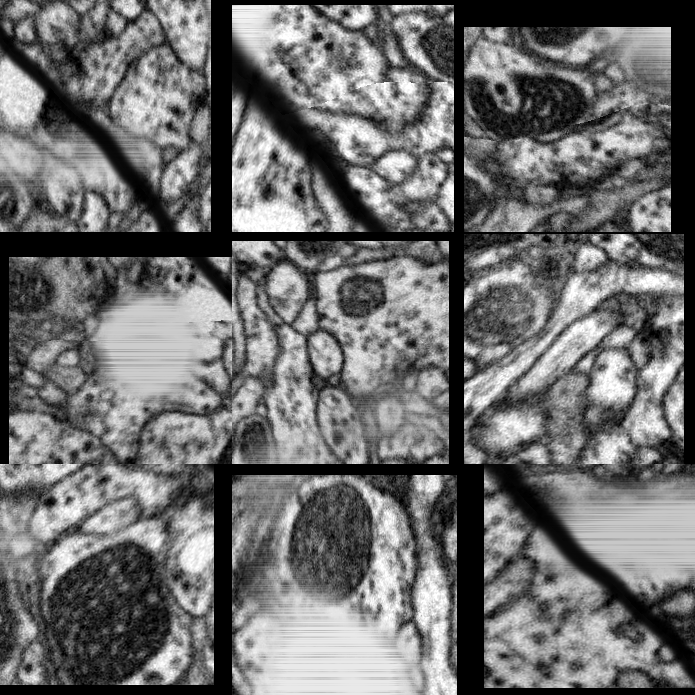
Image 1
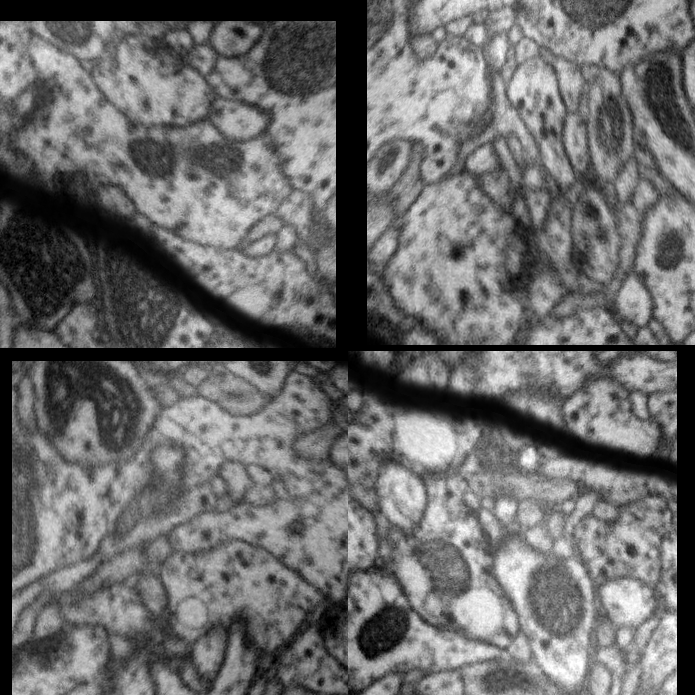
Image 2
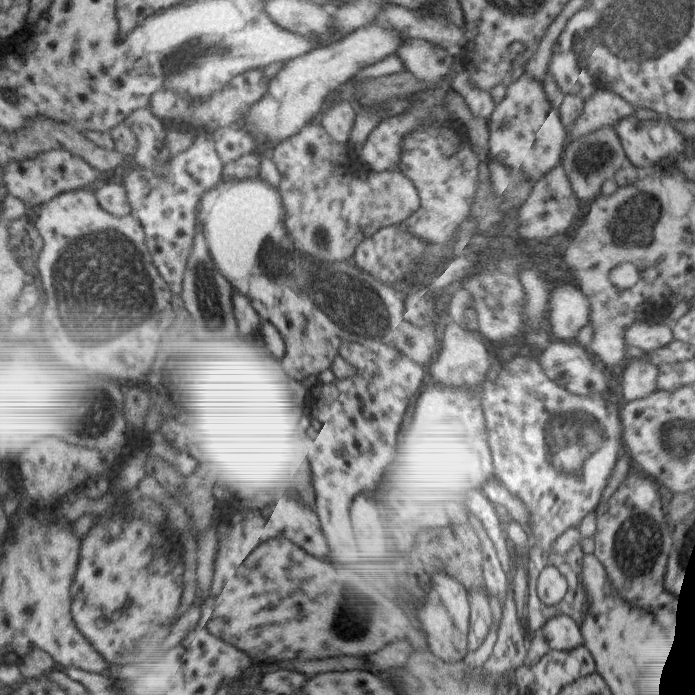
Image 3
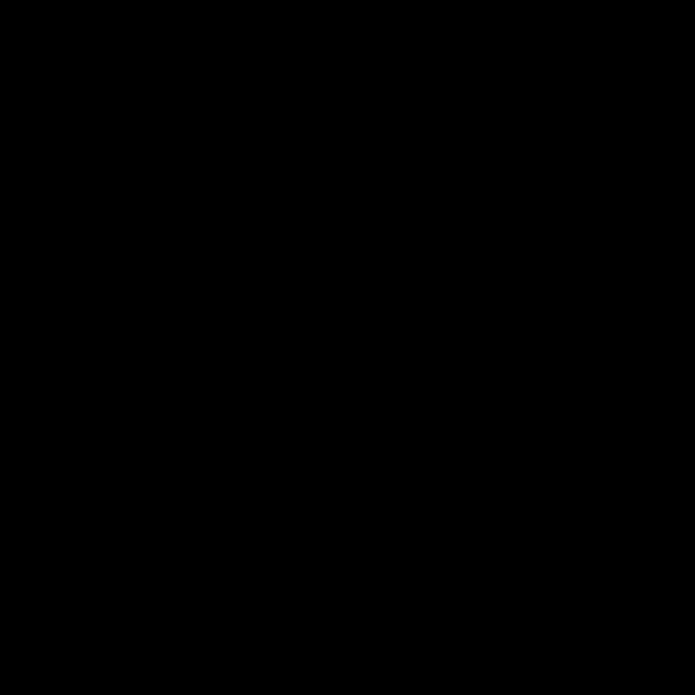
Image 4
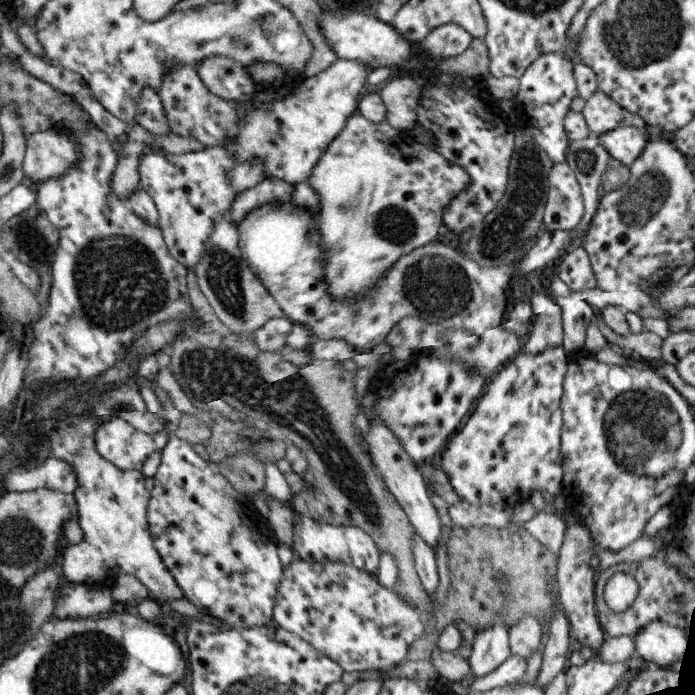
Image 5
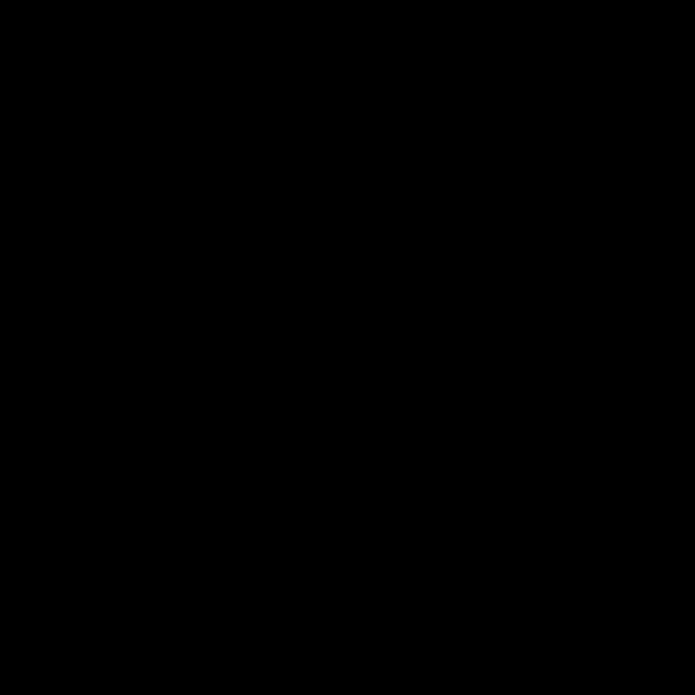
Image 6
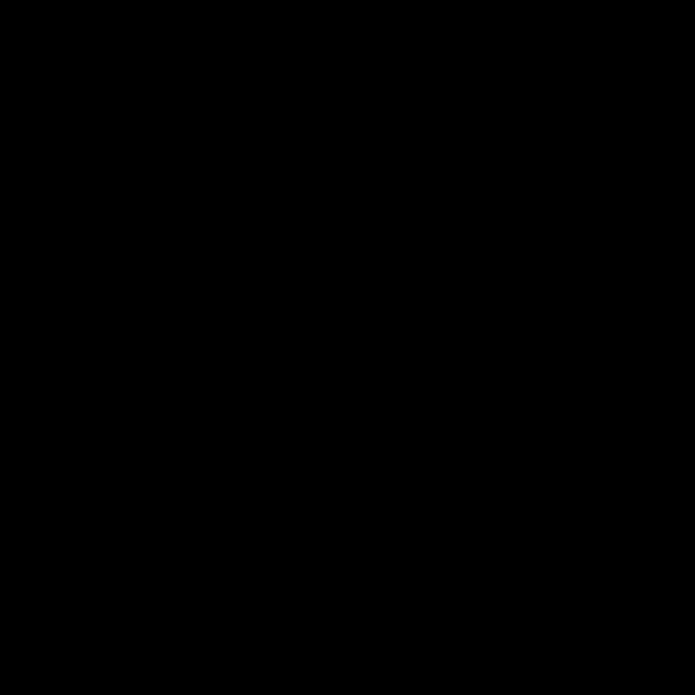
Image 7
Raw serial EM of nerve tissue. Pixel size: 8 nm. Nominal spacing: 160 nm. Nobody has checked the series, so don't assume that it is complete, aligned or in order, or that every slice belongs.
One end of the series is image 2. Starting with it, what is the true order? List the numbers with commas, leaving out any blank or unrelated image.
2, 1, 3, 5

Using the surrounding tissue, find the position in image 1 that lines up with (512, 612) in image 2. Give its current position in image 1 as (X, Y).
(308, 226)

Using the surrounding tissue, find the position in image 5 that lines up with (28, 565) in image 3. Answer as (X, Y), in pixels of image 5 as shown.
(105, 516)

